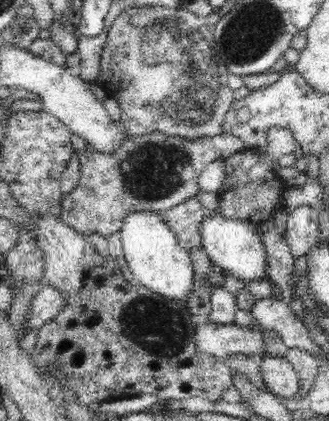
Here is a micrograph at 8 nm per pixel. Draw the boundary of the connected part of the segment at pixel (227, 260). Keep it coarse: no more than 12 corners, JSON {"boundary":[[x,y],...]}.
{"boundary":[[212,216],[204,251],[248,286],[269,274],[266,246],[250,224]]}

